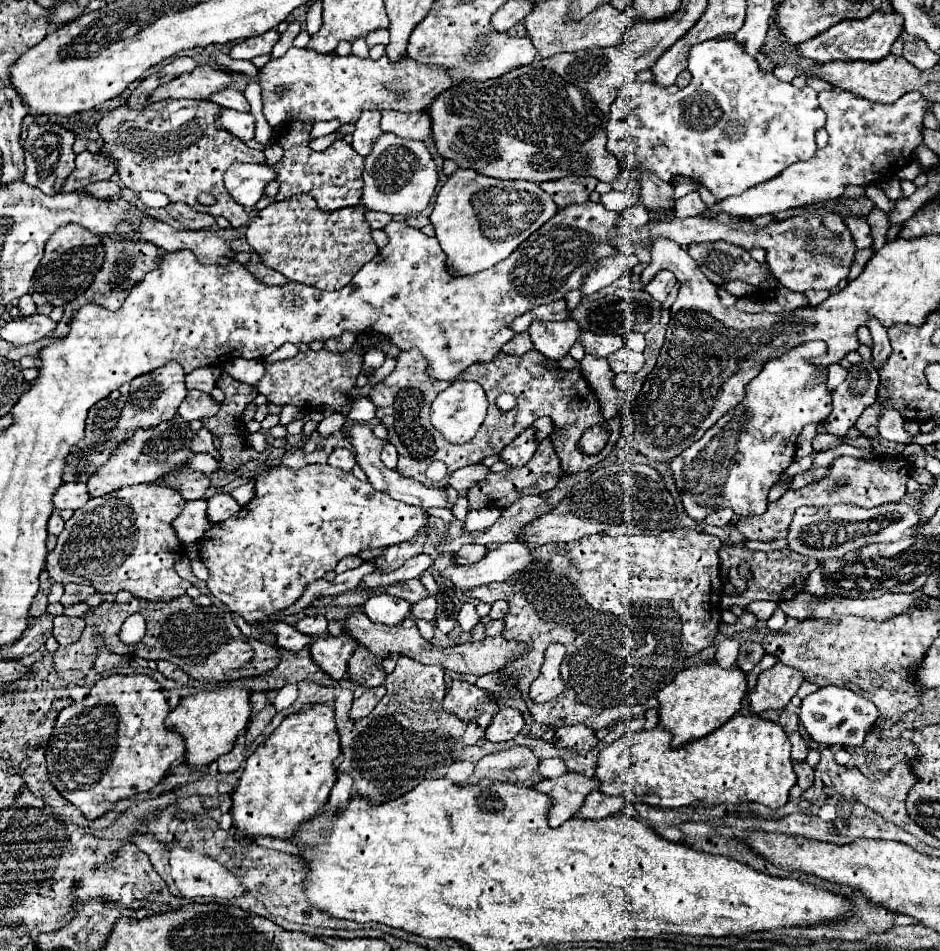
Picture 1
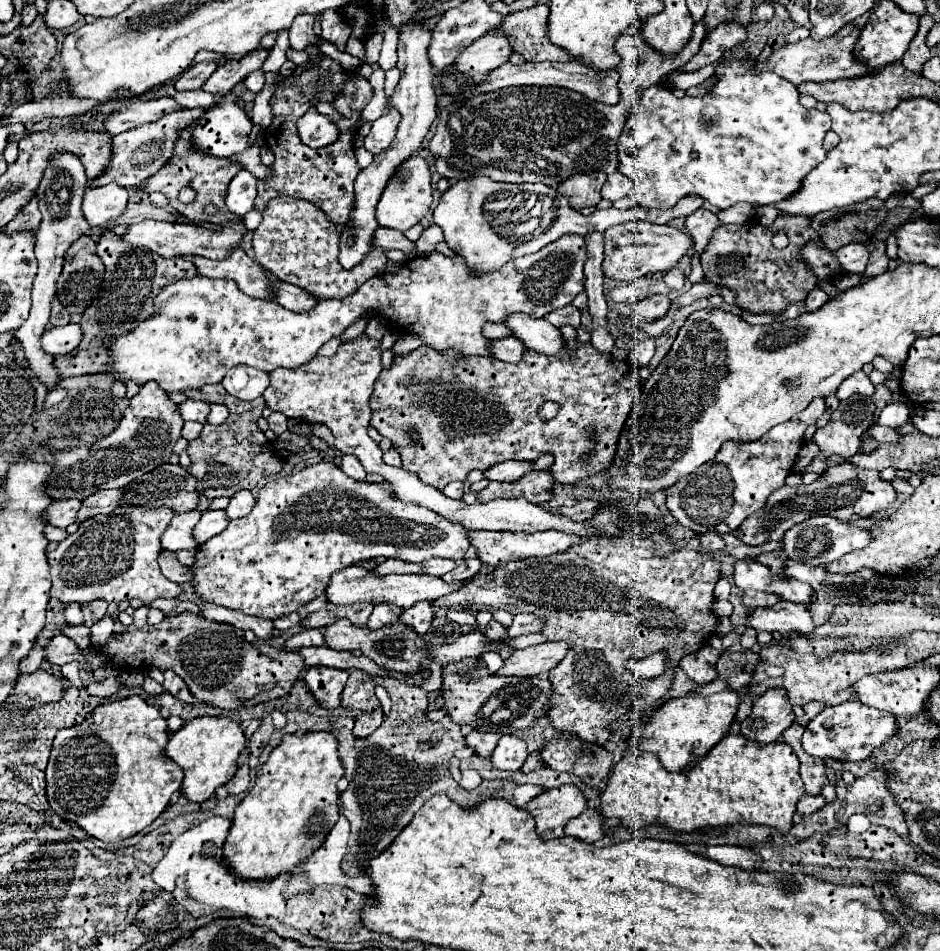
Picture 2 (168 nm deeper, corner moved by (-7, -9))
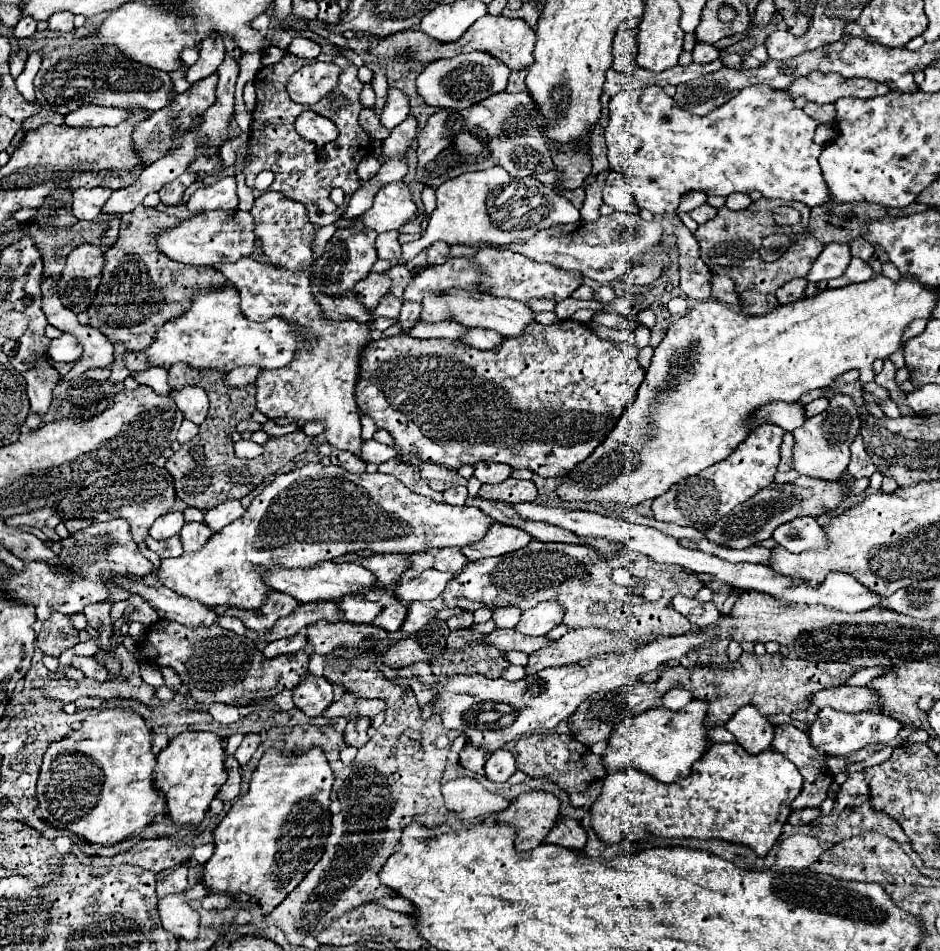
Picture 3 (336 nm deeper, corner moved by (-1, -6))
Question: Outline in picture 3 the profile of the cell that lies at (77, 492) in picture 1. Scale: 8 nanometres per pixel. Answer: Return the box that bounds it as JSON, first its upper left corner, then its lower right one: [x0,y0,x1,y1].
[6,508,62,528]

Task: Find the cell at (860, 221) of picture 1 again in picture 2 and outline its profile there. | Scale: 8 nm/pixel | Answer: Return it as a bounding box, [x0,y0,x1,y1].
[836,243,868,275]

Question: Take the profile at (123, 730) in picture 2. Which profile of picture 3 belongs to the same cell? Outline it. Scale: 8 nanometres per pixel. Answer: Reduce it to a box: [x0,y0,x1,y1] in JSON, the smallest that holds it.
[36,708,166,846]

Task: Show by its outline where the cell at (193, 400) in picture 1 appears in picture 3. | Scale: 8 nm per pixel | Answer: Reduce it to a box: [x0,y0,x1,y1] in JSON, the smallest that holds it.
[170,386,208,424]

